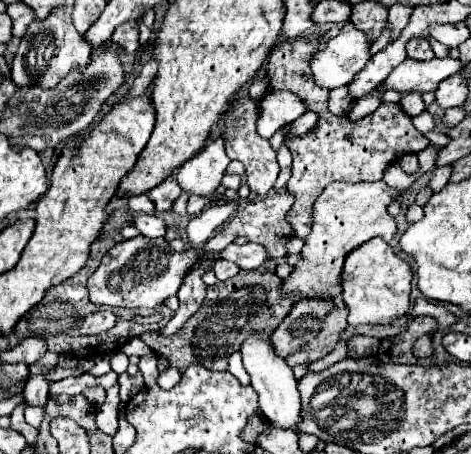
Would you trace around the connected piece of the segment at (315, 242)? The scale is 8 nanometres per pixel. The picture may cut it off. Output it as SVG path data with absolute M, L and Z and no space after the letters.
M360 182L360 184L330 184L320 198L314 202L312 210L312 232L304 238L302 260L294 266L292 274L282 282L284 296L292 296L294 302L304 298L320 298L334 300L342 294L340 288L340 272L346 256L362 246L366 240L376 236L390 242L396 236L396 222L388 214L386 206L390 200L400 196L402 192L388 188L386 182Z

